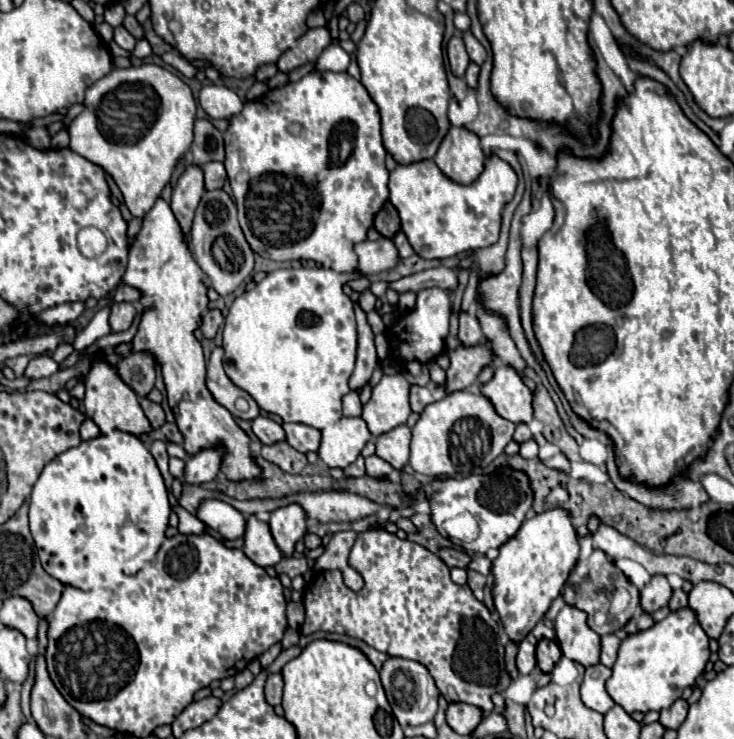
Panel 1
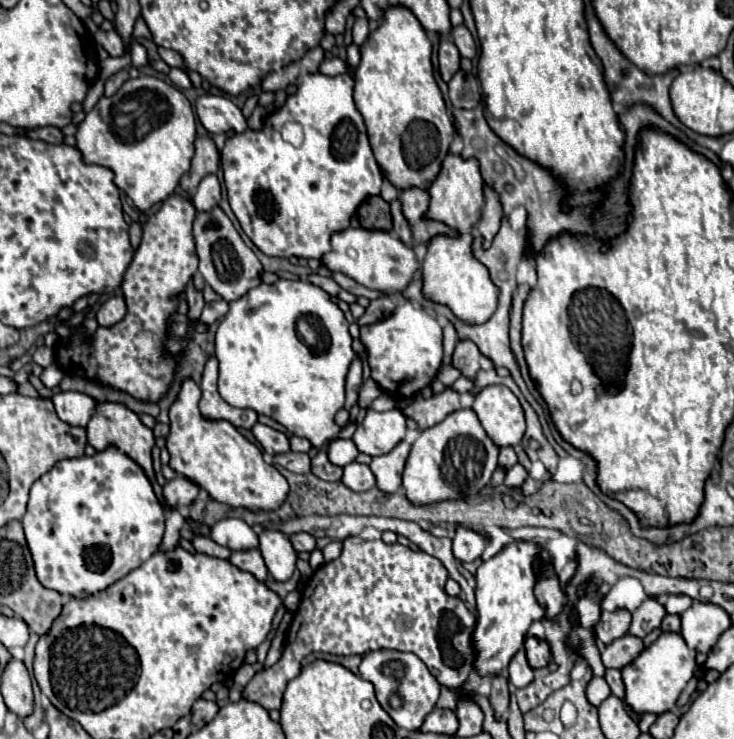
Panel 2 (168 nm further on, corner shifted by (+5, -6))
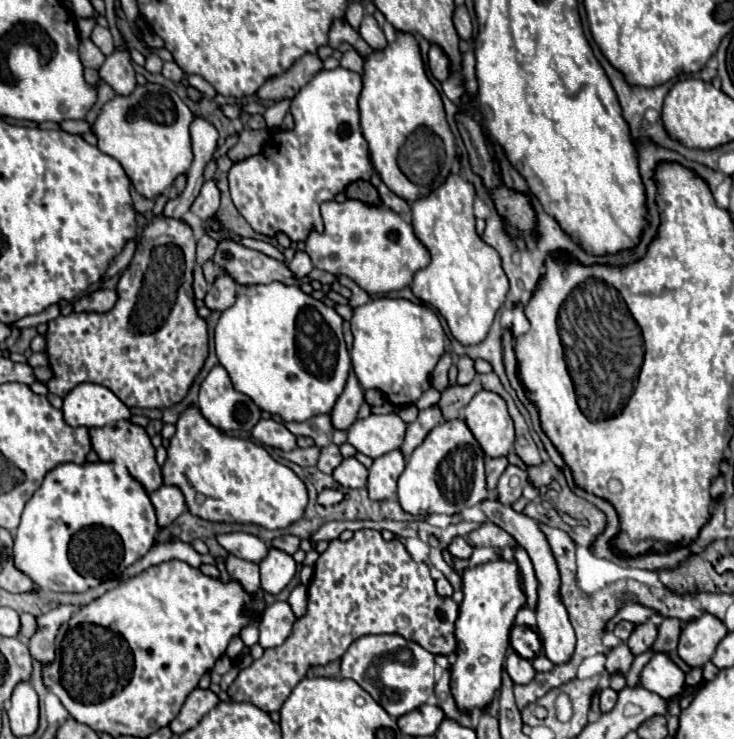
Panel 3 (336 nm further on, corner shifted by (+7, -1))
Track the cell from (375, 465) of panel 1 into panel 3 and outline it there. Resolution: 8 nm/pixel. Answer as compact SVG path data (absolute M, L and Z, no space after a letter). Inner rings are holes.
M345 458L333 472L333 478L341 484L341 488L365 488L367 486L367 468L355 460L355 458Z

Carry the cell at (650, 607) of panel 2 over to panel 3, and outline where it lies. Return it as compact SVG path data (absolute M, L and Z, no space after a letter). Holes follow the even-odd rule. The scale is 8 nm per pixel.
M647 620L647 622L643 622L643 624L637 624L637 626L635 626L635 630L631 632L631 636L629 636L627 644L629 644L631 652L637 656L637 654L641 654L641 652L645 652L647 648L651 648L651 646L653 646L655 636L657 636L657 626L655 626L653 622L649 622L649 620Z

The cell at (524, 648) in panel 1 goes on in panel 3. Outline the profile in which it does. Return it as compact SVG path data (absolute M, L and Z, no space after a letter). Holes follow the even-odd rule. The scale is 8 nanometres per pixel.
M511 652L511 654L507 656L505 668L507 668L507 672L509 672L509 676L511 676L511 680L513 680L515 684L527 684L527 682L531 682L533 676L535 676L533 664L531 664L529 660L521 658L517 652Z

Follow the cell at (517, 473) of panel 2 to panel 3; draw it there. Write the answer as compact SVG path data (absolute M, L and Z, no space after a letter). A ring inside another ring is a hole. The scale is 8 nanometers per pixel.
M507 466L505 472L503 472L501 478L499 478L499 484L497 484L499 500L501 500L503 504L513 504L515 500L521 498L521 492L523 492L523 486L525 486L525 484L527 484L527 472L521 470L521 468L517 468L517 466ZM513 476L517 476L517 478L521 480L517 488L511 488L511 484L509 484Z

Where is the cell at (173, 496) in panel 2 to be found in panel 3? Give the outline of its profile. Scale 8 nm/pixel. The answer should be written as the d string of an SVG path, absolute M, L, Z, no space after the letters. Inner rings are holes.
M163 484L155 492L151 492L149 498L151 498L153 506L155 506L157 520L159 520L161 528L169 526L185 510L185 496L177 486Z

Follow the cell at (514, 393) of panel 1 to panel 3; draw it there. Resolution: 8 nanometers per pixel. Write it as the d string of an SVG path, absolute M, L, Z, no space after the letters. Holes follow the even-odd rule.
M491 390L477 392L465 408L465 422L481 444L485 456L507 456L507 452L513 448L513 420L507 412L505 400L499 394Z

